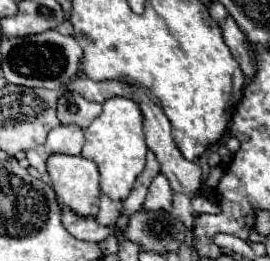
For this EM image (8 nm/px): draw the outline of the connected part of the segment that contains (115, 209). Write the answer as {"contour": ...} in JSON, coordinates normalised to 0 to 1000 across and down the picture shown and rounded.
{"contour":[[[374,743],[374,774],[367,774],[367,812],[352,828],[352,843],[374,858],[374,866],[404,866],[419,858],[448,820],[448,774],[426,774],[411,766],[404,751]]]}

